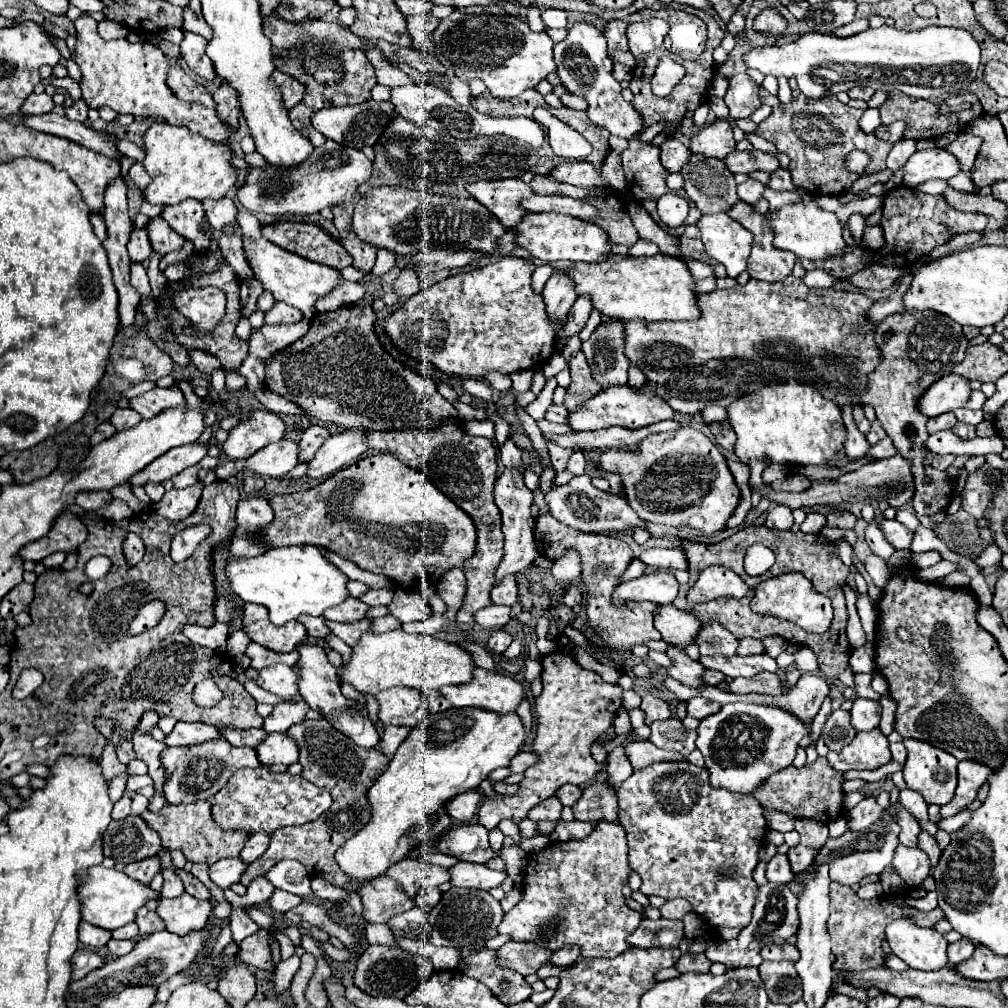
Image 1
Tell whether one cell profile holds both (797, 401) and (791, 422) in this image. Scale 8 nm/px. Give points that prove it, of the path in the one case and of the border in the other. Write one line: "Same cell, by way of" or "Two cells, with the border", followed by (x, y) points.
Same cell, by way of (790, 412)

